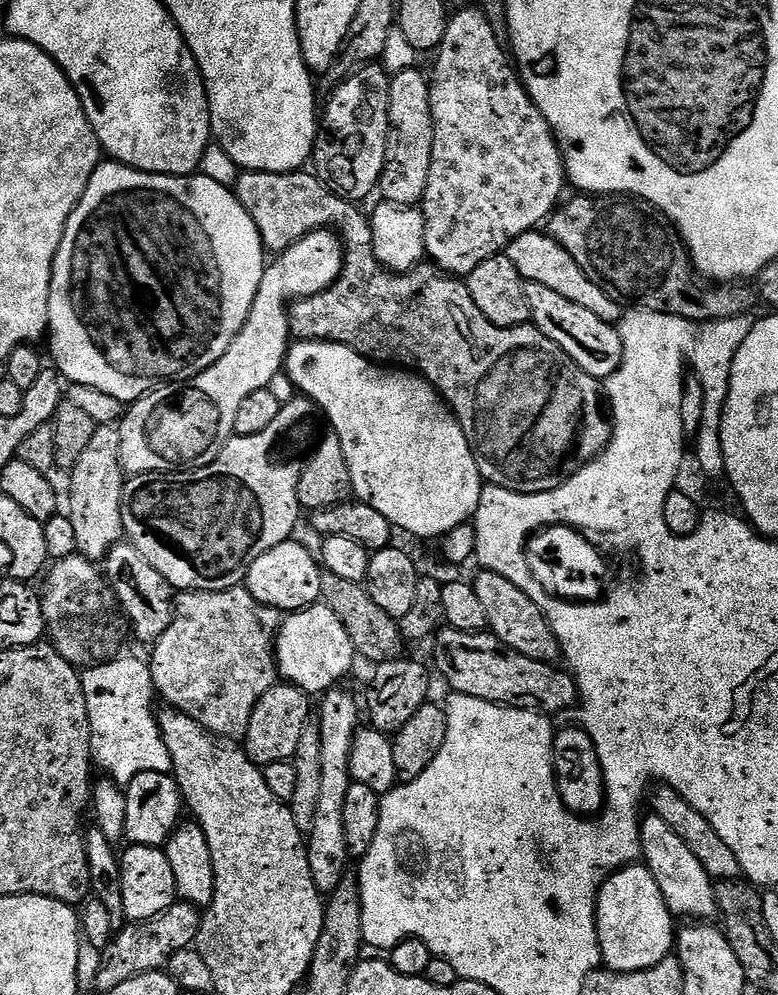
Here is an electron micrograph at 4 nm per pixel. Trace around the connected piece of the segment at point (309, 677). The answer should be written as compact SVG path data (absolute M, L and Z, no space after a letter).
M323 602L283 617L280 632L276 635L276 667L287 683L309 694L323 694L335 689L339 685L336 683L357 660L354 642L350 642L346 626L338 622L338 614L334 614L334 610L330 610Z

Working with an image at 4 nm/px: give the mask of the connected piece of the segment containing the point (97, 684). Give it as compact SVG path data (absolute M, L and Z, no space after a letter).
M123 656L87 667L81 680L90 718L93 761L116 783L126 786L140 773L169 773L172 759L161 736L155 706L152 708L156 703L152 667L145 659Z

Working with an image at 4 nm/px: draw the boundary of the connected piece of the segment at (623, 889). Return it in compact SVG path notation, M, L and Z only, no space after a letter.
M640 862L618 869L600 887L600 897L596 899L596 933L603 967L610 972L641 972L662 962L674 948L672 923L674 917L666 906L666 898L662 898L662 890L658 890L658 882L654 882L654 874Z

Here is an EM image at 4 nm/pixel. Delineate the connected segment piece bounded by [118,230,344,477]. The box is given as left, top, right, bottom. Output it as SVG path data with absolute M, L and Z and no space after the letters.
M321 230L319 232L308 232L305 236L299 237L296 243L291 244L283 252L275 257L276 260L267 265L264 269L264 277L258 286L258 294L254 298L254 306L250 306L250 314L246 318L246 322L242 326L242 330L238 330L238 334L234 338L234 342L230 342L230 346L226 350L226 354L222 354L222 358L218 358L218 362L214 362L214 366L210 366L202 374L198 374L193 380L183 384L180 382L168 382L163 386L157 387L155 390L148 393L142 399L135 401L125 411L122 419L119 421L118 427L120 430L120 465L125 470L129 477L141 476L144 472L167 472L169 470L191 470L201 468L202 466L210 466L210 462L214 462L214 458L218 458L218 454L226 446L226 442L231 440L234 435L234 418L238 414L238 409L242 406L244 399L249 394L254 394L254 390L262 390L269 387L273 382L272 379L276 375L281 375L282 369L285 367L288 359L288 350L290 347L290 333L288 331L288 309L294 300L301 300L307 296L313 296L319 292L326 291L331 288L334 281L340 277L340 271L344 269L344 242L343 239L335 231Z

